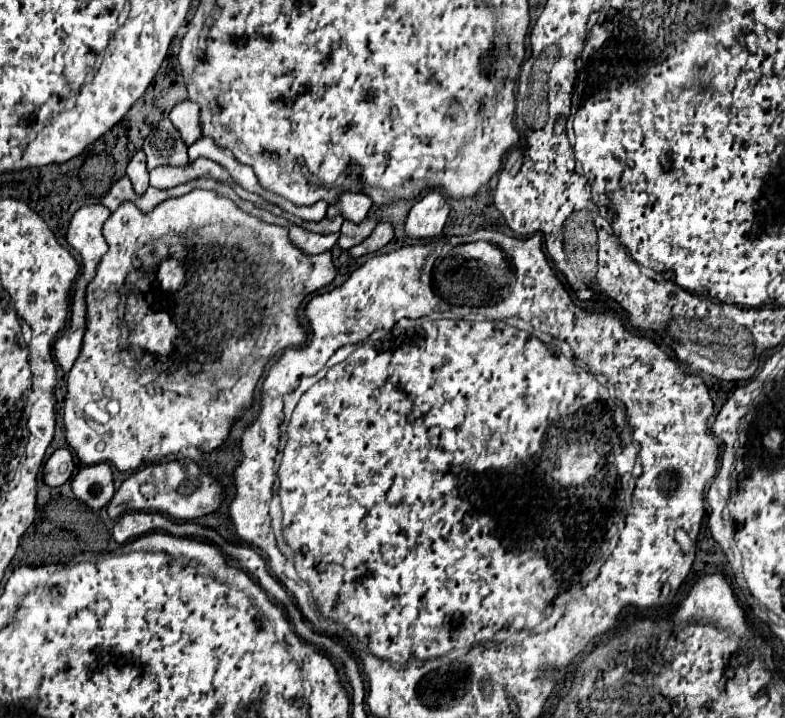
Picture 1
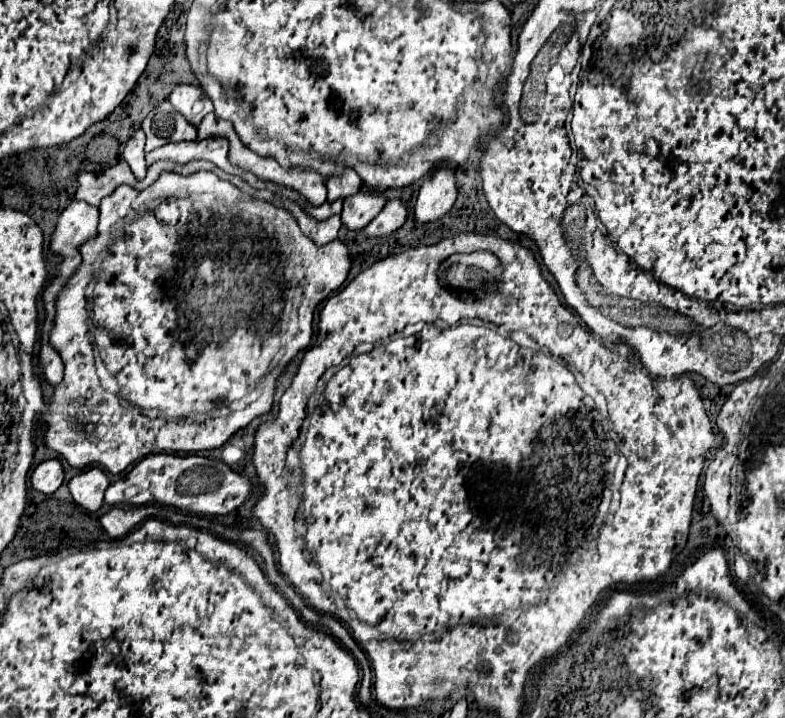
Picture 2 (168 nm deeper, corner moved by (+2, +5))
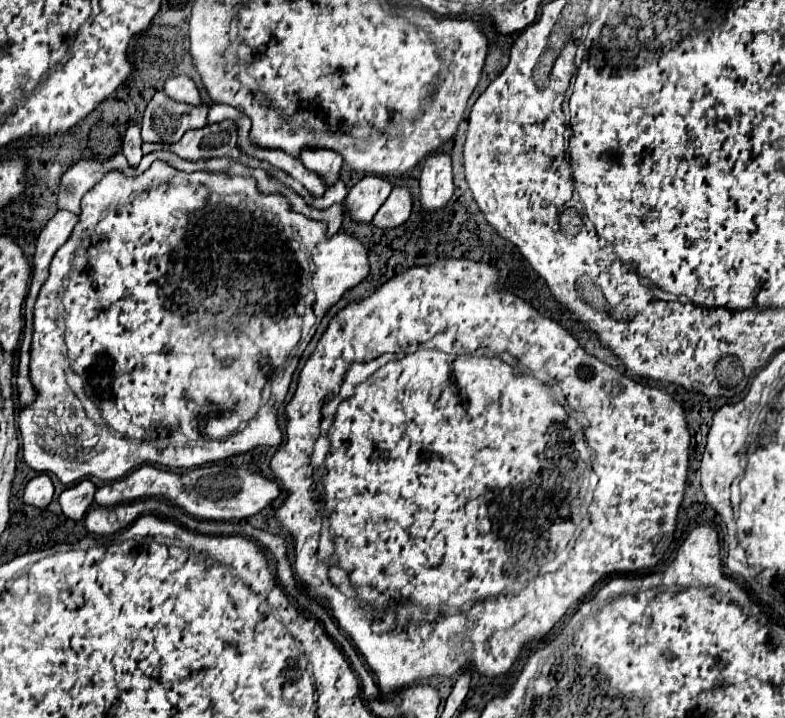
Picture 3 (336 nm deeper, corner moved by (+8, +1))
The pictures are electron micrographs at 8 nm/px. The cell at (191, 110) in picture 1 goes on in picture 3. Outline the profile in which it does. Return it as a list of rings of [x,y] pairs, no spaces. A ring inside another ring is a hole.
[[[174,76],[174,78],[170,78],[164,84],[164,92],[170,98],[178,100],[178,102],[186,102],[186,104],[192,104],[192,106],[200,106],[202,104],[198,86],[188,76]]]

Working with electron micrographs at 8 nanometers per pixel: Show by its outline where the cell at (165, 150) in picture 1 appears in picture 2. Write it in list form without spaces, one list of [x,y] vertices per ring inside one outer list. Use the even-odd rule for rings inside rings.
[[[162,102],[156,106],[146,120],[142,122],[142,130],[146,134],[146,146],[144,152],[152,152],[154,148],[160,148],[170,142],[192,142],[196,140],[196,128],[190,126],[182,114],[178,114],[170,102]]]

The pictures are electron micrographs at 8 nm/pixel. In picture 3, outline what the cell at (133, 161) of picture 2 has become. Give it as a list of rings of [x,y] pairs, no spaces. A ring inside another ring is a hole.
[[[134,124],[126,130],[126,136],[124,136],[124,142],[122,142],[122,152],[124,156],[128,158],[128,162],[132,166],[138,166],[140,158],[142,158],[142,138],[140,138],[140,124]]]

